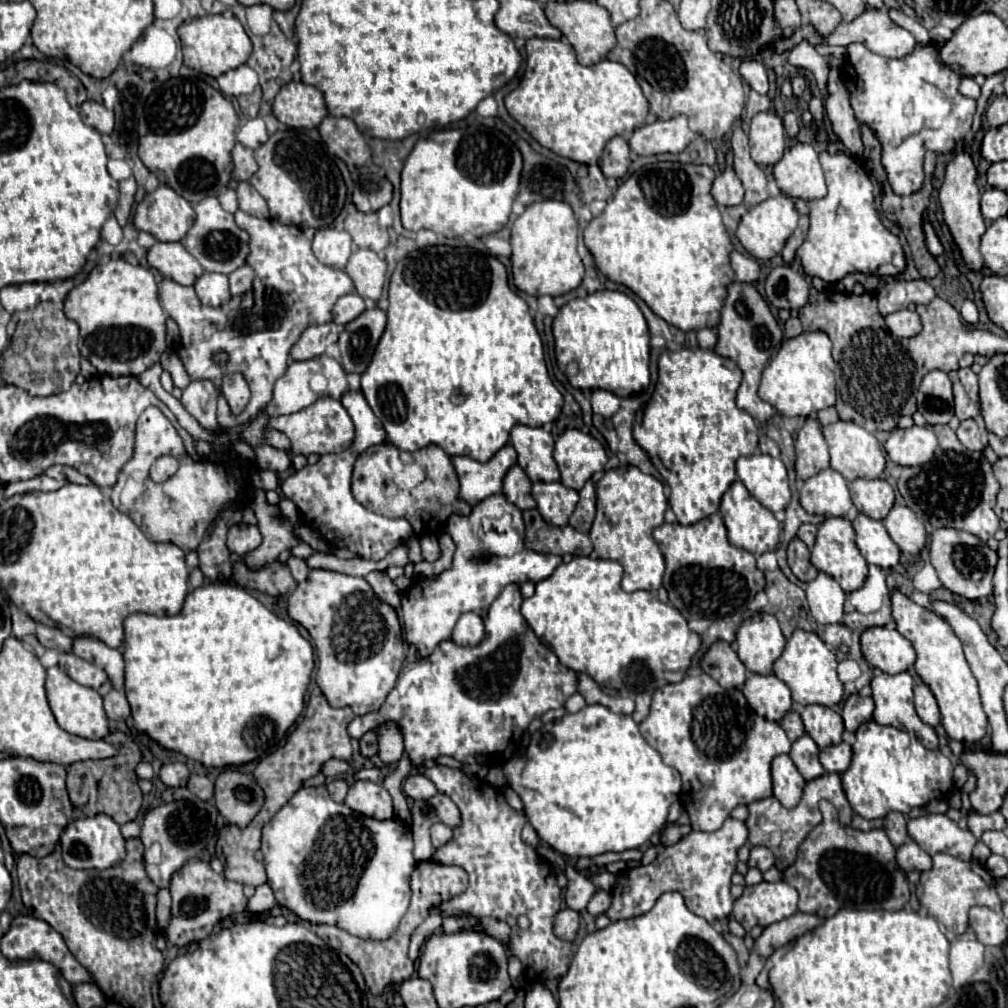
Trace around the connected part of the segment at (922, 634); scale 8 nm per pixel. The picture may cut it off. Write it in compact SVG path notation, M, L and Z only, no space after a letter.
M892 589L892 617L896 621L896 629L914 645L916 649L916 663L914 669L920 679L930 687L934 693L940 713L942 725L950 739L958 739L964 743L976 743L986 735L988 719L980 703L976 677L972 675L960 639L954 635L950 625L936 615L934 611L916 605L910 597L906 597L900 589Z

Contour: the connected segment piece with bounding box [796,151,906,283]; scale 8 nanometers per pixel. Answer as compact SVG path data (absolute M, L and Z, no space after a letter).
M820 153L820 163L826 175L826 185L828 185L828 195L816 201L810 201L810 229L806 241L800 245L796 257L802 263L802 269L808 277L820 277L828 283L836 283L844 279L848 273L868 273L868 275L898 275L904 271L906 261L904 261L904 251L896 235L892 235L882 221L878 219L878 213L874 209L874 195L872 195L872 181L854 157L846 153Z

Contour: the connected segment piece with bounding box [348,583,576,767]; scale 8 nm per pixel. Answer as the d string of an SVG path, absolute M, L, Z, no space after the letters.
M508 585L500 595L498 599L492 603L490 611L488 611L488 617L484 619L484 625L486 625L486 631L484 631L484 639L476 645L476 647L458 647L454 641L442 641L430 655L430 679L428 679L428 657L426 659L420 659L416 661L414 665L408 665L402 669L400 677L398 677L398 683L396 687L390 691L390 695L386 697L384 705L378 709L378 711L372 711L372 713L366 713L362 717L356 717L350 727L348 727L348 733L352 735L352 739L360 739L366 731L374 729L376 725L384 723L384 721L396 721L400 725L400 731L402 731L402 737L404 737L404 749L406 749L406 755L412 759L412 763L418 767L422 765L426 759L436 759L440 755L450 755L454 759L458 759L460 763L484 763L486 767L492 767L492 765L502 765L506 763L512 755L516 755L516 749L520 745L520 739L522 739L522 731L534 721L534 719L540 719L546 711L550 709L560 709L564 705L564 701L576 693L576 673L564 665L560 665L558 657L546 647L540 643L540 639L534 635L534 631L530 627L526 627L526 621L520 613L520 605L522 605L522 595L520 595L520 589L518 585Z

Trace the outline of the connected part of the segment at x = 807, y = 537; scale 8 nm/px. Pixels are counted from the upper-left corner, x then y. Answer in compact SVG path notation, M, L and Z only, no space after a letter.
M804 523L804 525L798 529L798 537L800 537L808 547L812 547L812 545L814 545L816 531L818 531L816 525L812 525L812 523Z

